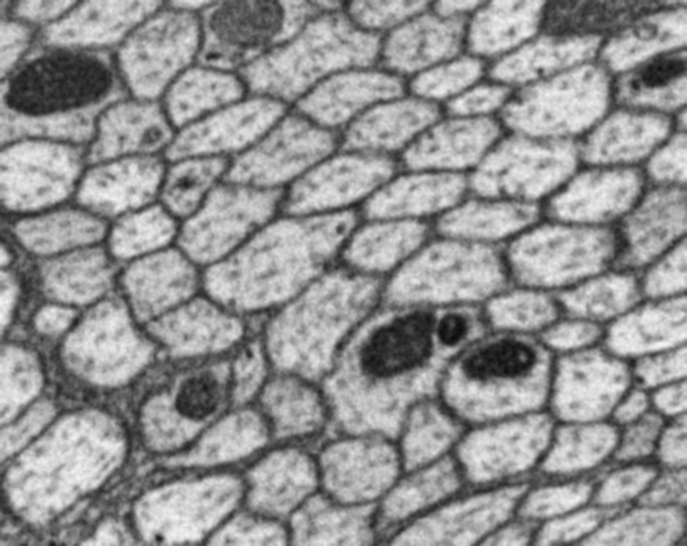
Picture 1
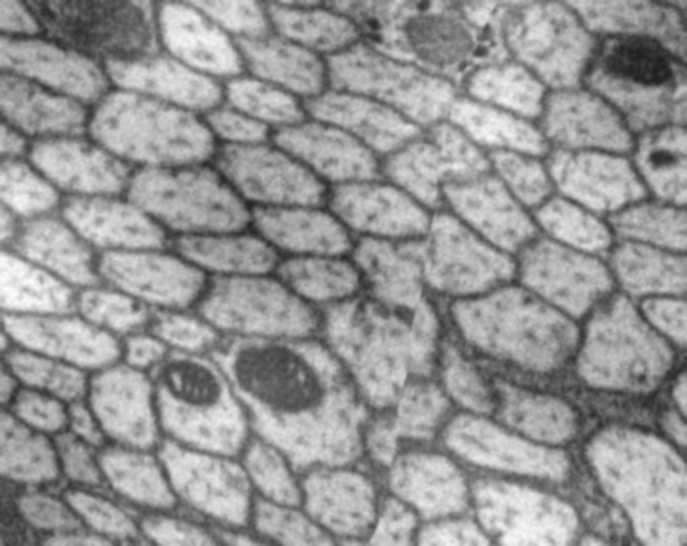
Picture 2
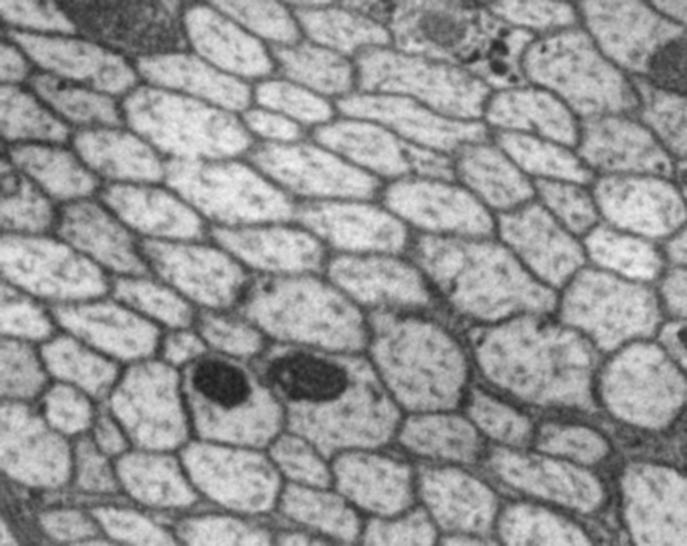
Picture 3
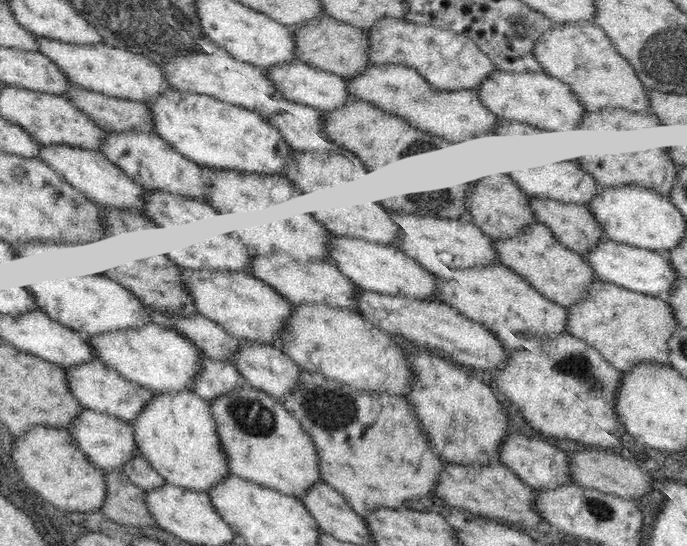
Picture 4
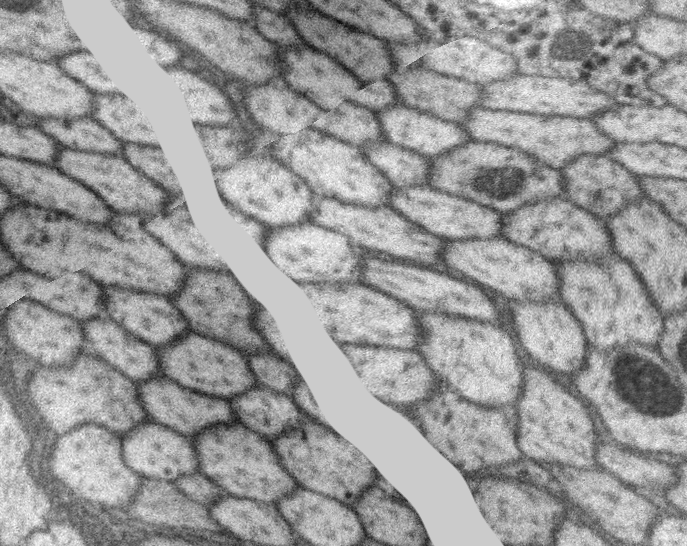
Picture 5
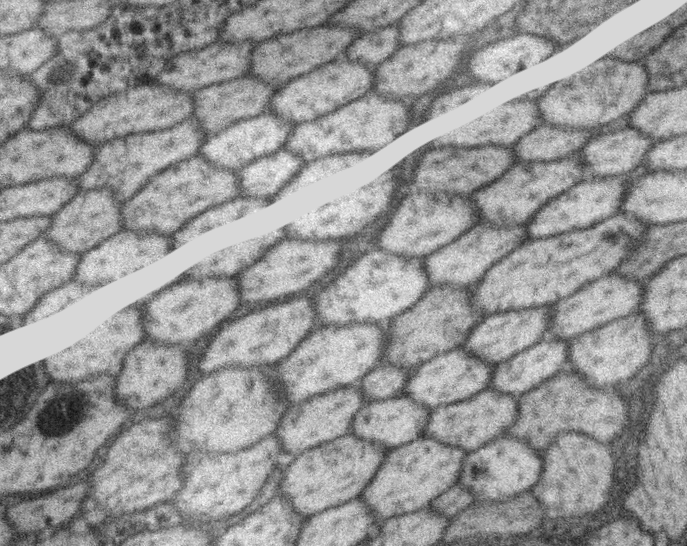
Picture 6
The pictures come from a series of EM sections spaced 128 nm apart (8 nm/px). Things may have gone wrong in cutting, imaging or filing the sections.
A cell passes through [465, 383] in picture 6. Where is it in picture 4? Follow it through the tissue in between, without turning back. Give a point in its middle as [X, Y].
[158, 359]

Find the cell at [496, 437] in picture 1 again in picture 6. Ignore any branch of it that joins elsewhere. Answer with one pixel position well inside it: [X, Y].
[327, 537]

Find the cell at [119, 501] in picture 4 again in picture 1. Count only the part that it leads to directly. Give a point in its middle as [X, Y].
[639, 438]

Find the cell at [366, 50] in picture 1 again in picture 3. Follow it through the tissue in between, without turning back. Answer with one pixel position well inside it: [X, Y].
[451, 92]

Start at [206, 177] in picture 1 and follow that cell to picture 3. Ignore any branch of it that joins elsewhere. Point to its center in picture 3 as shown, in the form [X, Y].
[572, 206]

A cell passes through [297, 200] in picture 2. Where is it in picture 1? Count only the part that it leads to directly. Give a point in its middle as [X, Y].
[450, 146]

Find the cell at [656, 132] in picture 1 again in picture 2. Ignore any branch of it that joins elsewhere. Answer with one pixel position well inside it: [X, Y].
[76, 166]

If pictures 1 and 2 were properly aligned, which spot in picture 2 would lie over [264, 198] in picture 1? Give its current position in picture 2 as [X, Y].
[413, 207]

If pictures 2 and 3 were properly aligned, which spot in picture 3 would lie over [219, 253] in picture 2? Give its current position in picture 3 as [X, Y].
[224, 235]

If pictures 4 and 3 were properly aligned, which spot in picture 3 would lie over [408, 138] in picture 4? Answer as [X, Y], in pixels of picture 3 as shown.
[438, 156]

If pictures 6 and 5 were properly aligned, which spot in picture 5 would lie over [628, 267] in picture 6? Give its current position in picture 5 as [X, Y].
[39, 270]

